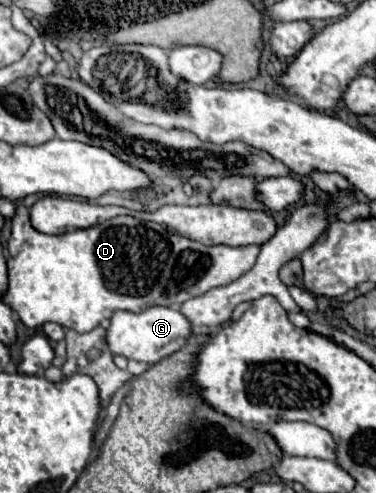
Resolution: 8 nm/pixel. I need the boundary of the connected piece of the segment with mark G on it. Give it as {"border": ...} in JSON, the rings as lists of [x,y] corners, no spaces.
{"border":[[[153,306],[139,314],[135,312],[115,312],[111,318],[111,326],[107,330],[107,344],[113,354],[125,356],[129,360],[155,364],[173,352],[181,350],[187,344],[187,338],[193,334],[191,322],[171,306]]]}

